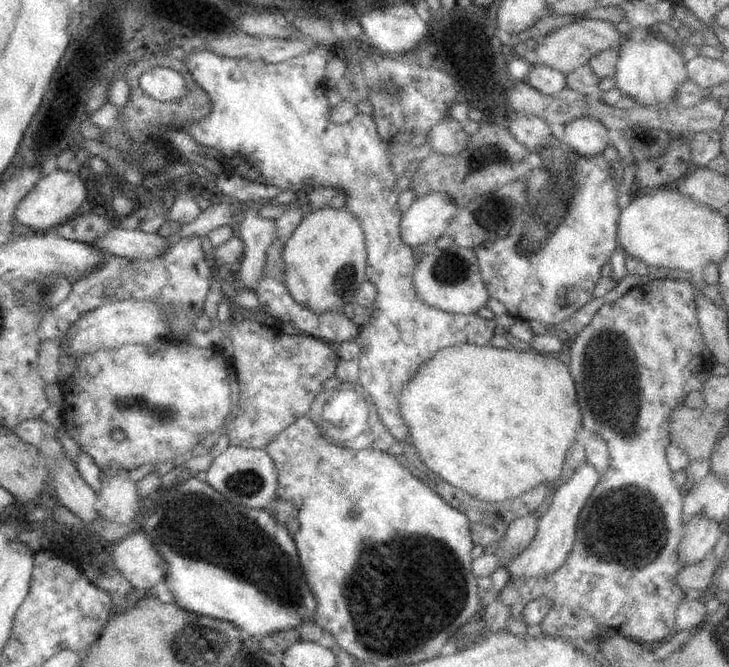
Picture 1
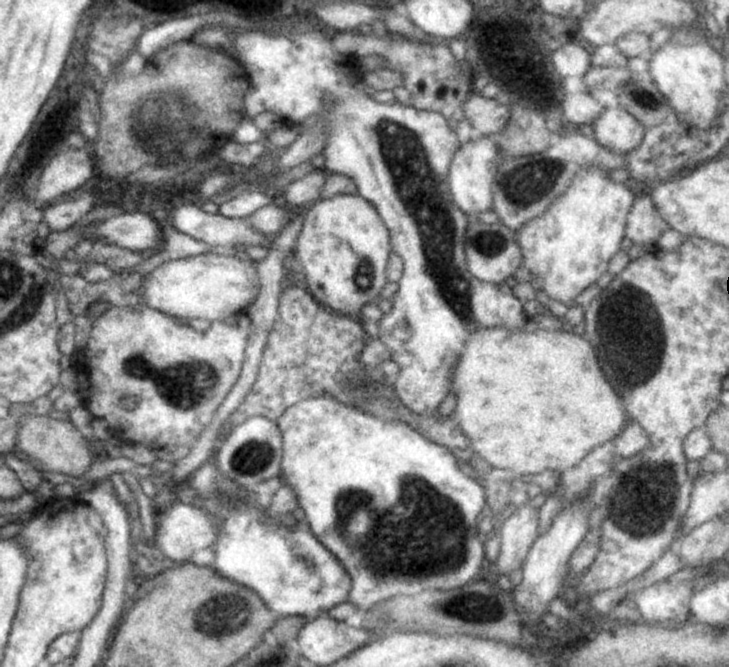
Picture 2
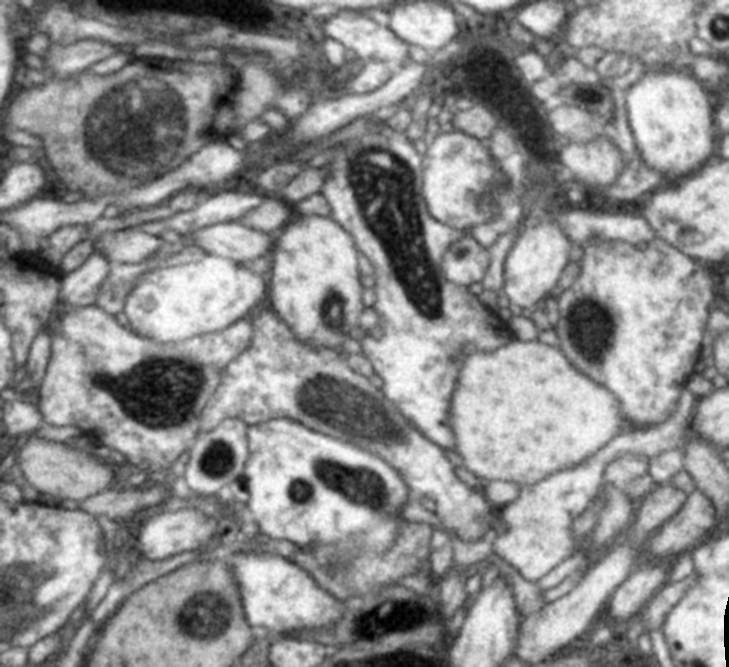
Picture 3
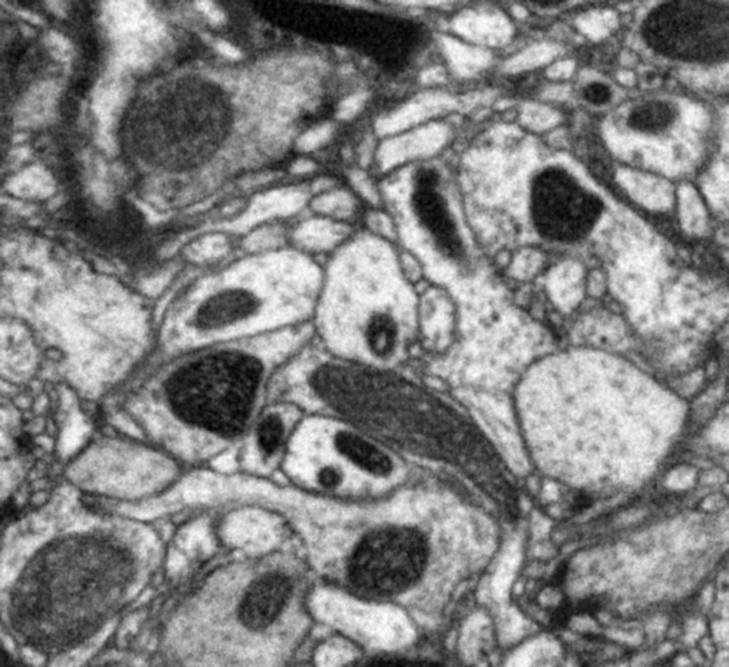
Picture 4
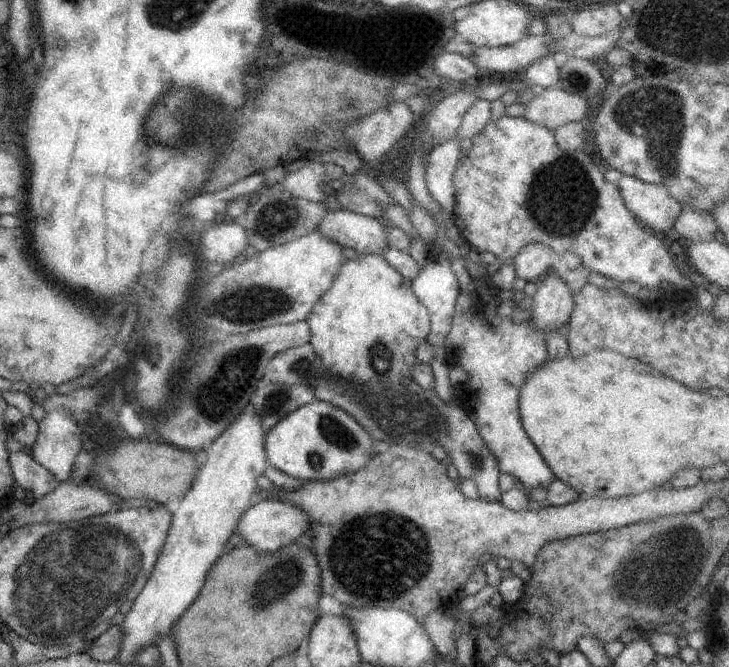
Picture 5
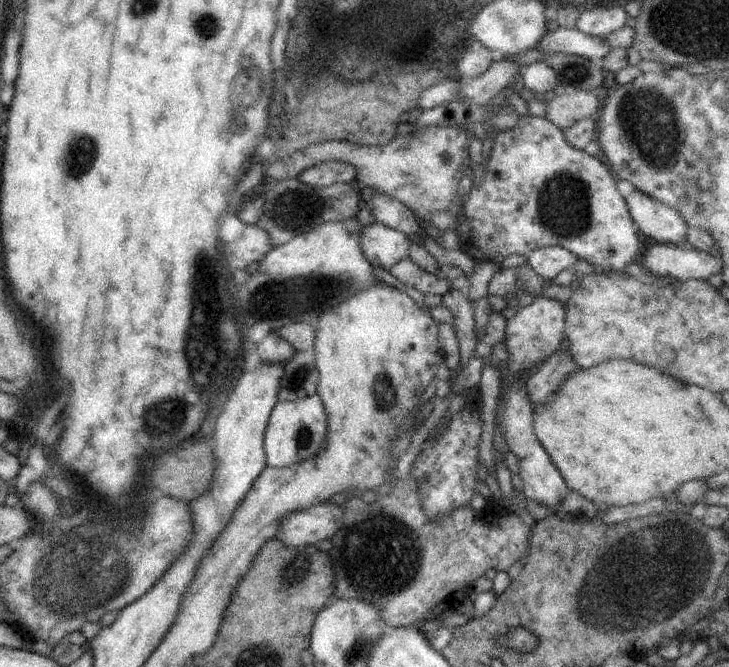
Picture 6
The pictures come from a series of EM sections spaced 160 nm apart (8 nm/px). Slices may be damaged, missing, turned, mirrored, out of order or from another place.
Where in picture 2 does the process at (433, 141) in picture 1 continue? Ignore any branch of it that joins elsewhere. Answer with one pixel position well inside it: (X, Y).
(486, 116)

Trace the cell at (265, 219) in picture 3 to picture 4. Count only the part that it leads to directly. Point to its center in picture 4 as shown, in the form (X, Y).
(343, 205)

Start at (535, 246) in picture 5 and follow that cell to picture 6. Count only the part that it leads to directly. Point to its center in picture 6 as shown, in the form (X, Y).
(547, 262)

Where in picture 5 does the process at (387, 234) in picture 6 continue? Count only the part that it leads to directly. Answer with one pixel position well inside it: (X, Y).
(365, 235)

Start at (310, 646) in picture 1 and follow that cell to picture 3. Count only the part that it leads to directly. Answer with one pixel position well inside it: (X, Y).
(292, 656)

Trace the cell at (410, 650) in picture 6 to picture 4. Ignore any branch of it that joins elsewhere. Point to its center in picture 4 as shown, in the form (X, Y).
(381, 628)

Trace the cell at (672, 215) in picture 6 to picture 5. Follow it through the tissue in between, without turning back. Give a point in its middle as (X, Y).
(654, 207)

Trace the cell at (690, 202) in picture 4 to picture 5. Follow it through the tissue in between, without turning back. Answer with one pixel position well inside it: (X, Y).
(699, 227)

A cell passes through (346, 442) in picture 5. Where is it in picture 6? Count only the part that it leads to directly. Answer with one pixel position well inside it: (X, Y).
(295, 429)

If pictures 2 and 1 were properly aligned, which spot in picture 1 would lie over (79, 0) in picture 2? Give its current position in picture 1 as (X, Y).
(56, 30)

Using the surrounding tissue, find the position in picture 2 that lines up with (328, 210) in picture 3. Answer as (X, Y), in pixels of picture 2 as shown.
(362, 203)

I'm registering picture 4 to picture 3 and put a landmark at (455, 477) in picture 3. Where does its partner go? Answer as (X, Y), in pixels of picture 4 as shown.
(496, 474)

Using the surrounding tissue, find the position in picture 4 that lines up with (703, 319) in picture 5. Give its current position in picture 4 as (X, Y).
(710, 324)

